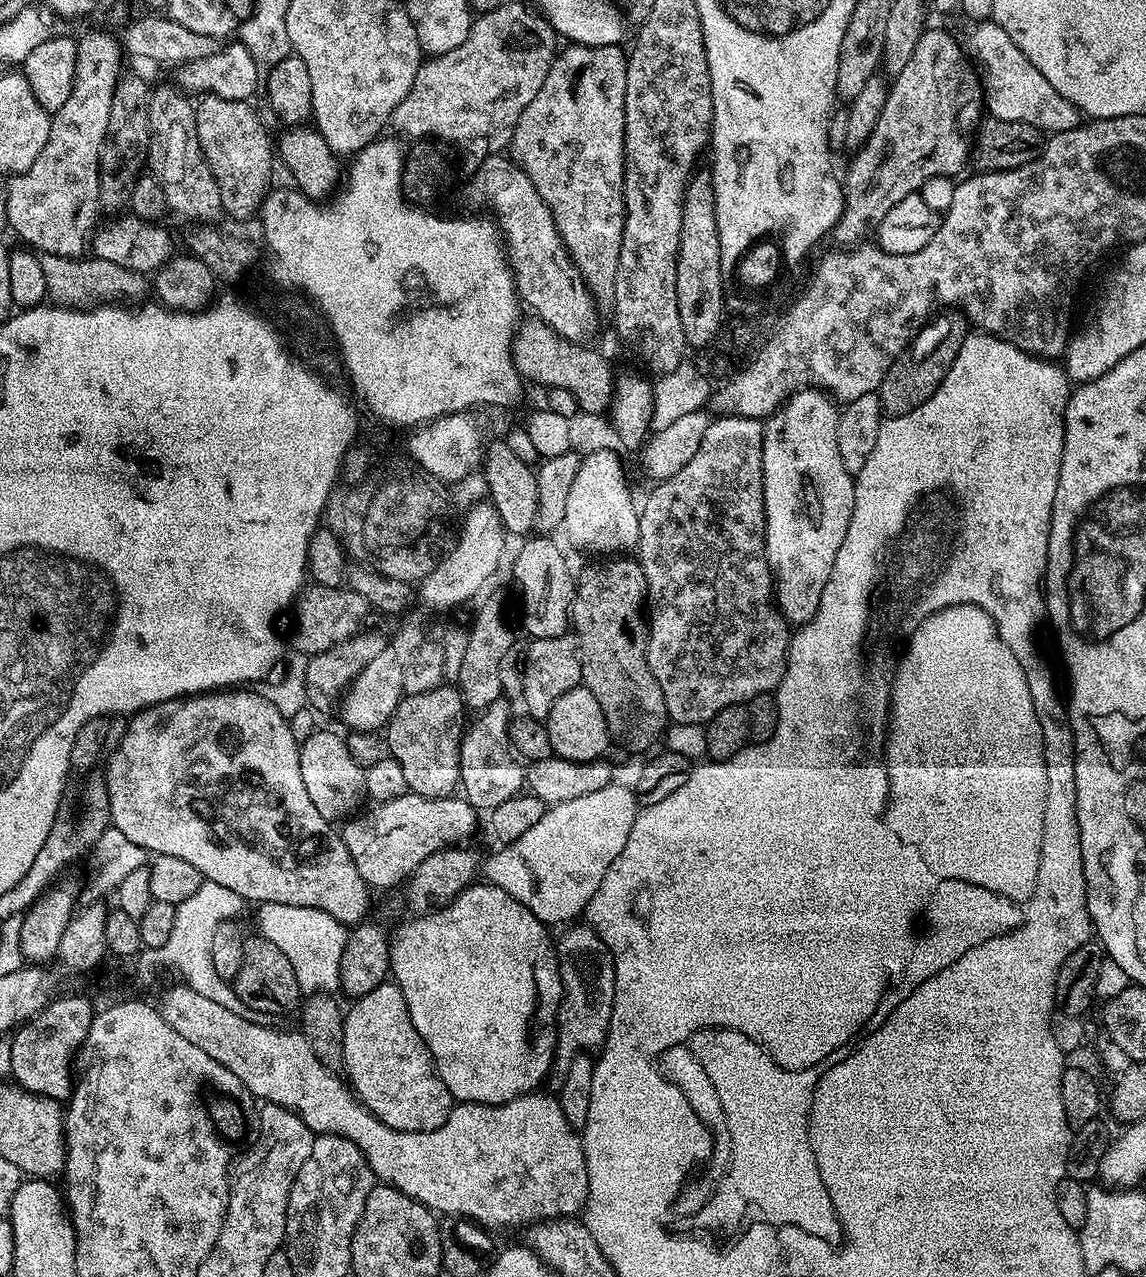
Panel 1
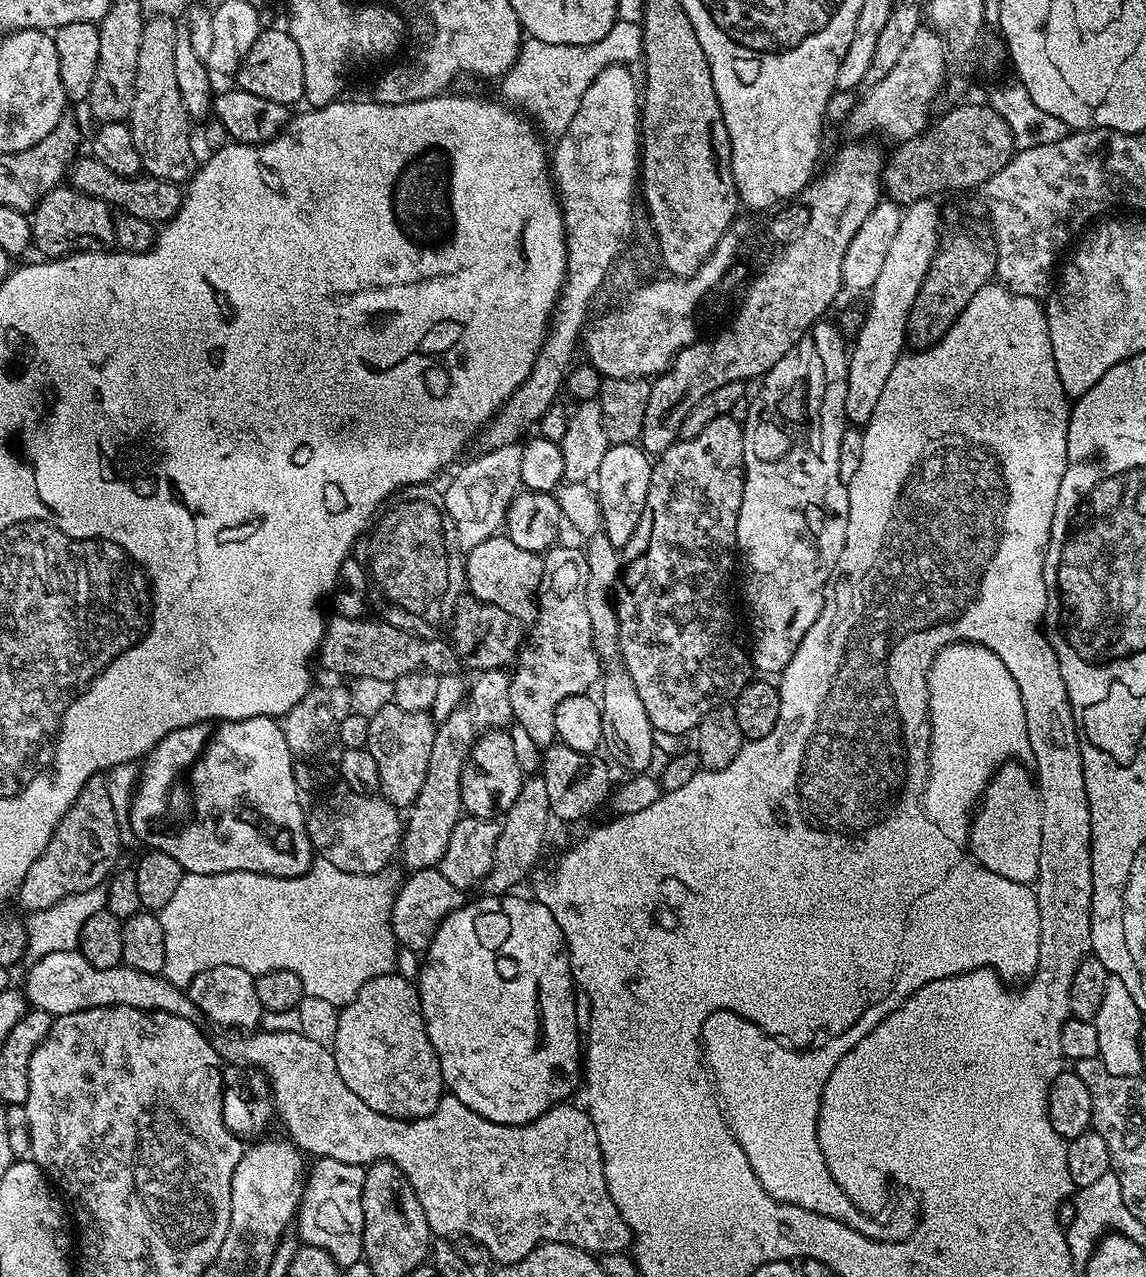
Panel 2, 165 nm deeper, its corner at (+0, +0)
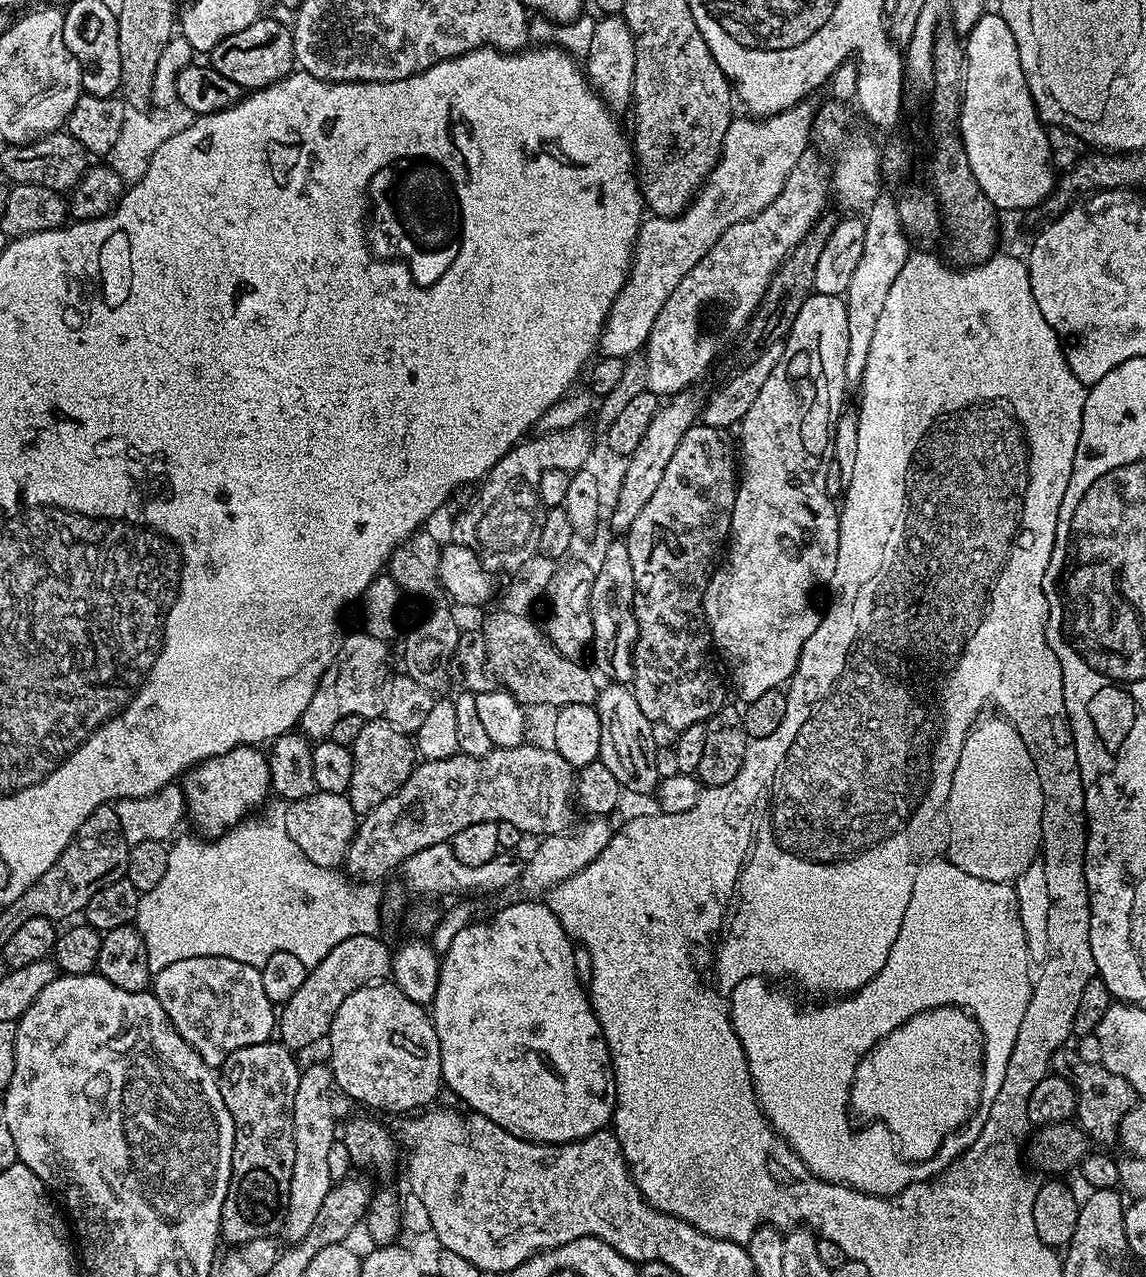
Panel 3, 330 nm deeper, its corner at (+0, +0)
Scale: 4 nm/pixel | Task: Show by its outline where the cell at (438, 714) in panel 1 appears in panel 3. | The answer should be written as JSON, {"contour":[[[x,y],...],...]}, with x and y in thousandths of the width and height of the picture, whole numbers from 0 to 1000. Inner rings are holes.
{"contour":[[[331,562],[318,565],[305,585],[309,594],[309,606],[305,606],[302,623],[310,636],[317,637],[326,634],[330,628],[337,628],[337,625],[340,625],[340,622],[344,622],[344,619],[354,612],[361,601],[361,583],[353,574],[344,572],[340,565]]]}

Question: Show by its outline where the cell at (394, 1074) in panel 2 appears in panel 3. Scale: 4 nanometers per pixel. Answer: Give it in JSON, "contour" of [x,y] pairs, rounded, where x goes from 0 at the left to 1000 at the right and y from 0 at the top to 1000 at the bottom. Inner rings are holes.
{"contour":[[[325,770],[305,778],[295,789],[285,814],[292,851],[318,865],[318,868],[360,872],[373,868],[384,852],[386,855],[384,820],[377,796],[371,787],[358,785],[345,770]]]}

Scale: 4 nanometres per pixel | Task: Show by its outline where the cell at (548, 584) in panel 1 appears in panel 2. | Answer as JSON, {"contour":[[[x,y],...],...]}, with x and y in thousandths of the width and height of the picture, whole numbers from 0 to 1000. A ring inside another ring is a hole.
{"contour":[[[434,418],[409,430],[405,439],[406,455],[411,466],[435,475],[455,487],[467,485],[469,478],[467,462],[471,460],[475,446],[474,436],[470,433],[453,430],[442,418]]]}

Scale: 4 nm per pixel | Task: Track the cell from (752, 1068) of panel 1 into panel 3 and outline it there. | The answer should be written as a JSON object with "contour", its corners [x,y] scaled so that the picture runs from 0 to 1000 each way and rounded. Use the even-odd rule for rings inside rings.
{"contour":[[[814,676],[806,680],[803,688],[799,690],[798,702],[796,705],[796,711],[791,709],[792,720],[789,720],[789,730],[785,730],[785,736],[782,738],[782,742],[778,742],[778,752],[775,752],[775,758],[768,761],[768,767],[759,766],[754,772],[747,777],[737,779],[736,782],[726,782],[723,786],[697,786],[695,783],[690,783],[681,774],[676,774],[676,770],[671,769],[665,764],[655,764],[648,767],[635,779],[635,794],[640,807],[644,810],[644,816],[651,825],[651,832],[654,838],[656,850],[660,853],[660,862],[663,864],[663,868],[667,874],[670,876],[674,884],[682,890],[687,896],[696,904],[696,907],[706,916],[711,919],[715,924],[723,924],[725,927],[736,927],[739,930],[744,930],[750,933],[755,933],[757,937],[782,937],[787,932],[791,932],[799,924],[806,924],[812,921],[812,915],[806,910],[793,910],[784,904],[783,897],[777,885],[772,880],[767,879],[757,879],[753,882],[744,882],[736,868],[737,859],[740,854],[740,847],[743,846],[744,836],[749,835],[749,828],[755,825],[761,818],[761,814],[771,810],[776,805],[781,804],[789,799],[790,796],[797,793],[812,792],[813,789],[840,789],[859,803],[859,809],[861,811],[861,828],[857,835],[857,844],[855,845],[855,864],[856,868],[861,869],[867,866],[871,860],[871,854],[874,854],[874,847],[878,847],[878,838],[881,835],[881,825],[888,816],[888,806],[890,806],[890,798],[894,796],[895,789],[899,788],[901,774],[902,773],[902,764],[897,762],[899,753],[897,751],[897,742],[895,741],[895,728],[892,728],[892,719],[888,716],[888,700],[882,691],[860,691],[848,688],[847,686],[833,682],[828,677]]]}

